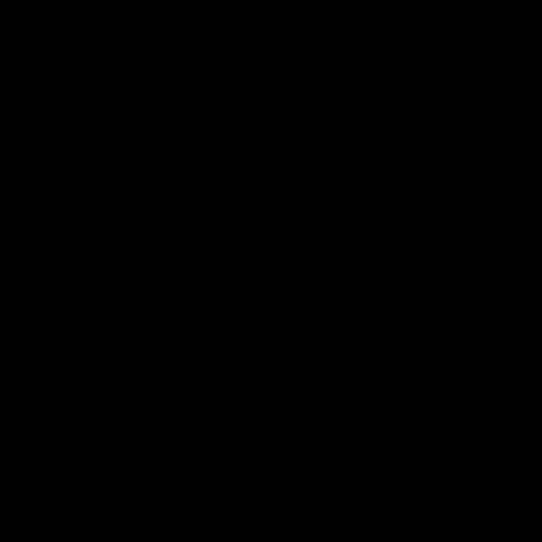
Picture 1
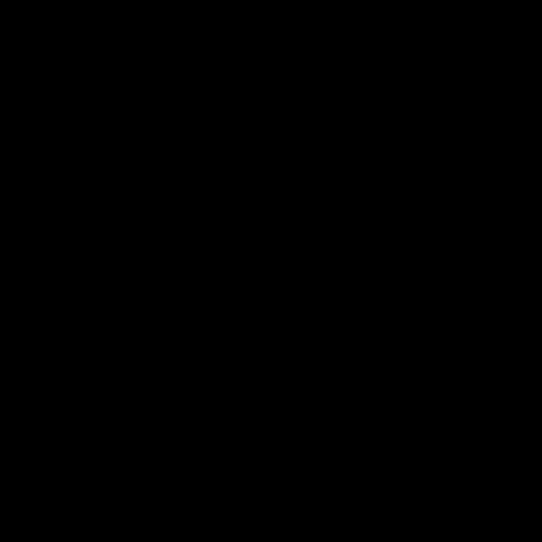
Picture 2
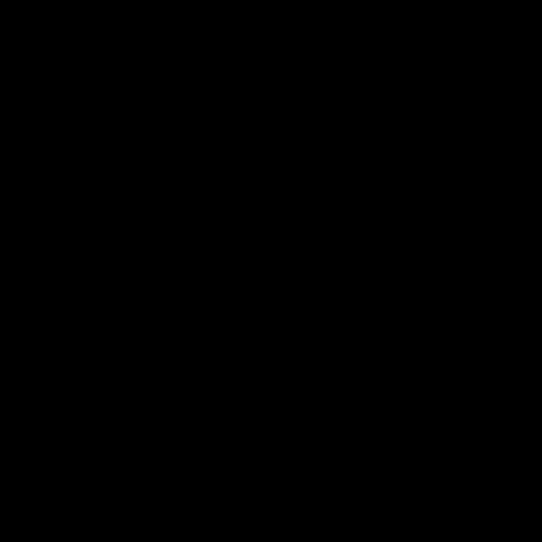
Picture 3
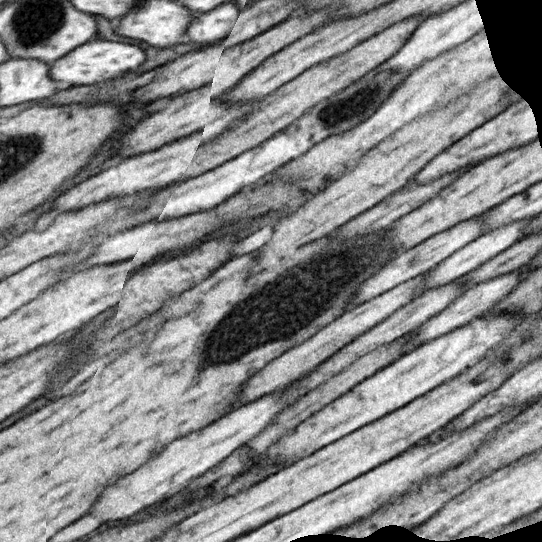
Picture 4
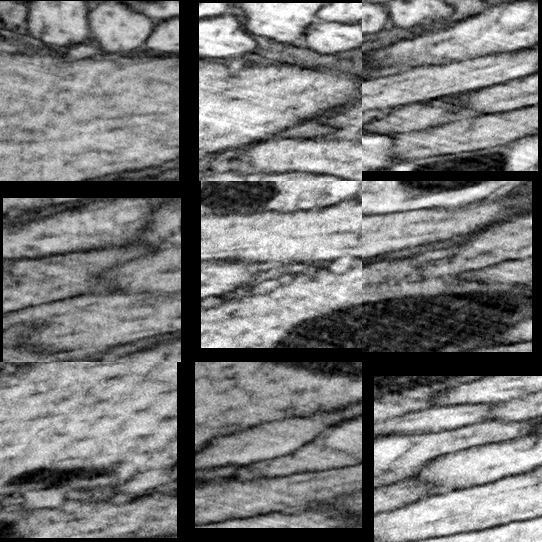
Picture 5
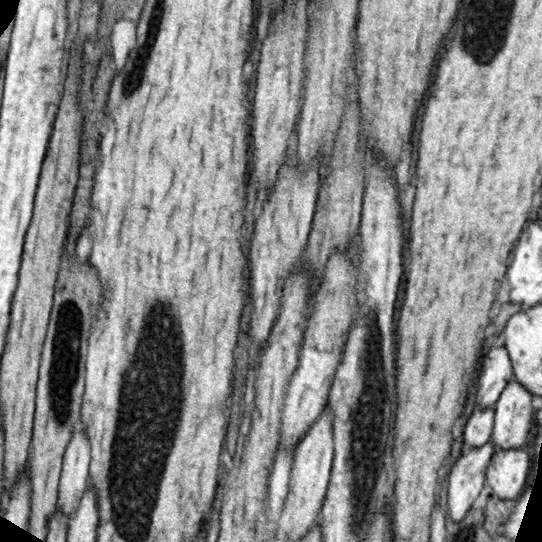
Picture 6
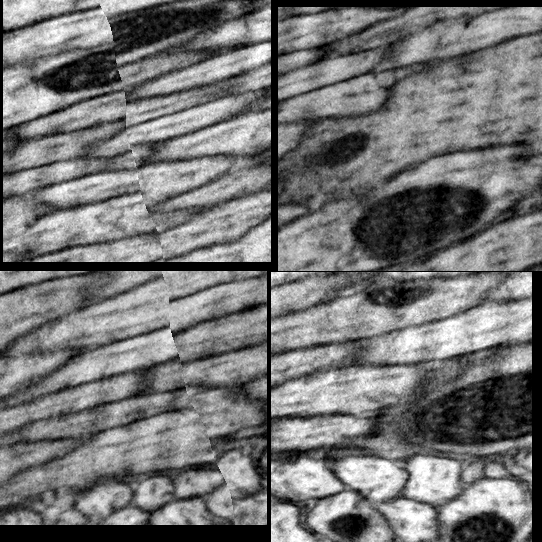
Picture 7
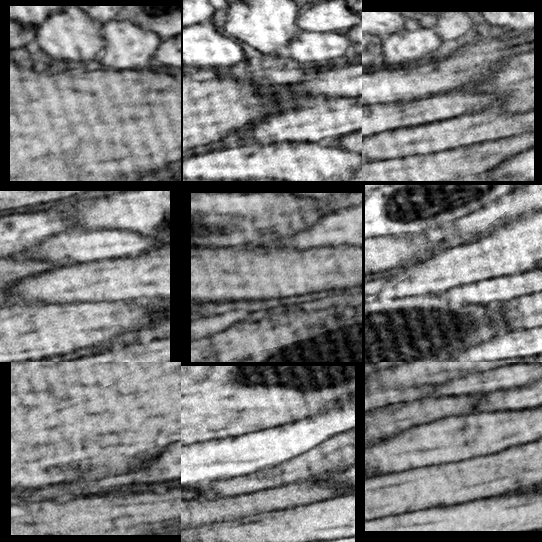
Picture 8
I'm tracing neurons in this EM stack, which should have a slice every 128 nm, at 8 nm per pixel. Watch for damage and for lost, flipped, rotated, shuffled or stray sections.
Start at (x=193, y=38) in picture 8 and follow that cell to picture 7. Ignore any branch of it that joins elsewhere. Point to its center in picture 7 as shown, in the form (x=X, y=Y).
(x=300, y=478)

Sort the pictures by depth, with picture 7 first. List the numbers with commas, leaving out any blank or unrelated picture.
7, 4, 8, 5, 6

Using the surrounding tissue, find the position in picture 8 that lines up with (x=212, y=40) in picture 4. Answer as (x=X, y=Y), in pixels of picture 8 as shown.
(x=325, y=67)

